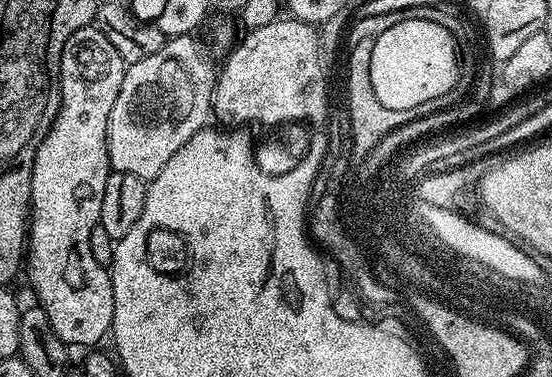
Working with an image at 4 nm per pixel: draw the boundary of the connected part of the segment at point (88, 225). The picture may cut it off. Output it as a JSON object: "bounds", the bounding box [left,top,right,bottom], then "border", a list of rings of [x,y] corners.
{"bounds":[25,26,125,348],"border":[[[88,26],[77,30],[65,42],[65,50],[61,54],[59,62],[59,71],[57,73],[57,100],[59,96],[59,113],[55,116],[55,121],[51,124],[51,129],[43,136],[43,141],[39,144],[35,156],[31,160],[31,219],[29,221],[29,239],[27,242],[27,251],[25,253],[25,276],[27,272],[26,283],[36,292],[39,299],[39,307],[45,310],[46,317],[49,318],[54,333],[57,334],[64,344],[73,347],[85,346],[91,348],[98,345],[103,336],[107,336],[111,329],[113,318],[113,282],[111,273],[104,265],[93,258],[91,249],[91,235],[93,230],[99,227],[101,218],[101,198],[105,198],[105,182],[112,174],[111,159],[107,149],[107,131],[109,130],[109,116],[113,110],[113,102],[117,102],[117,94],[121,90],[121,82],[125,71],[125,57],[119,49],[109,42],[109,38],[97,26]]]}

